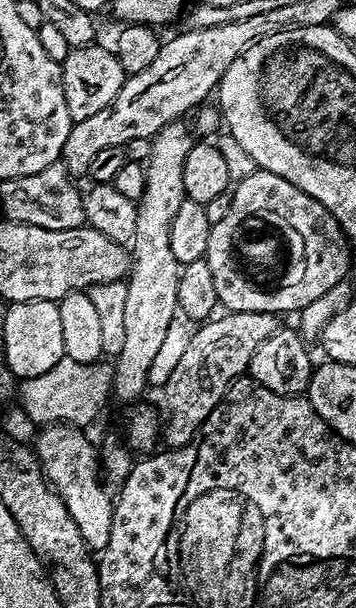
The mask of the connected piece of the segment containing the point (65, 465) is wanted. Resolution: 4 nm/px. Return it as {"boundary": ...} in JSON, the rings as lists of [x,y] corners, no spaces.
{"boundary":[[[56,422],[44,424],[38,431],[39,437],[33,443],[33,451],[39,457],[44,476],[65,502],[73,522],[77,522],[81,538],[85,538],[85,542],[92,549],[102,550],[109,542],[114,510],[112,493],[109,494],[103,489],[100,453],[91,445],[91,440],[83,433],[86,431],[82,427]]]}

